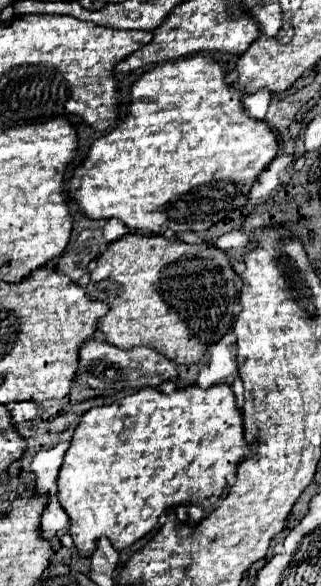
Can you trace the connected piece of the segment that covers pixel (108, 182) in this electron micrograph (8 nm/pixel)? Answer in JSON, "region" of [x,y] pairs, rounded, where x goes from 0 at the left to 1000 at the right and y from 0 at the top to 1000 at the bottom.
{"region":[[[592,96],[592,99],[561,99],[542,106],[517,106],[498,109],[461,123],[449,123],[417,147],[405,150],[405,171],[399,171],[399,184],[393,184],[393,198],[368,208],[368,215],[355,222],[343,222],[330,232],[305,235],[287,249],[280,259],[268,263],[268,270],[255,273],[249,283],[231,287],[224,304],[212,307],[212,338],[243,352],[243,358],[274,369],[274,372],[368,372],[374,379],[386,379],[411,396],[480,396],[480,399],[505,399],[511,392],[542,392],[542,396],[573,396],[573,392],[648,392],[660,382],[673,382],[679,375],[704,372],[729,355],[760,352],[766,348],[766,331],[785,317],[785,311],[804,304],[804,297],[854,273],[854,266],[866,263],[866,242],[854,225],[841,222],[841,215],[816,205],[779,201],[760,195],[754,188],[754,160],[741,160],[741,154],[717,150],[717,143],[698,140],[698,116],[660,102],[654,96]]]}

